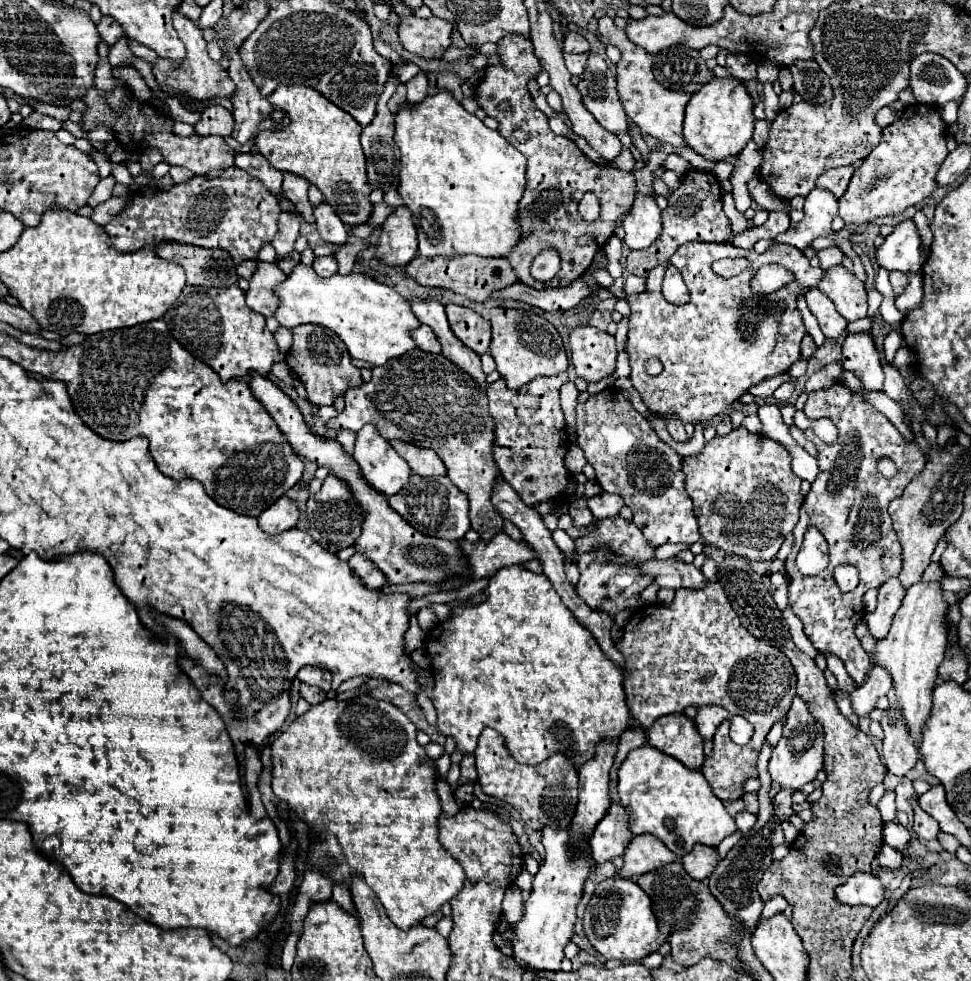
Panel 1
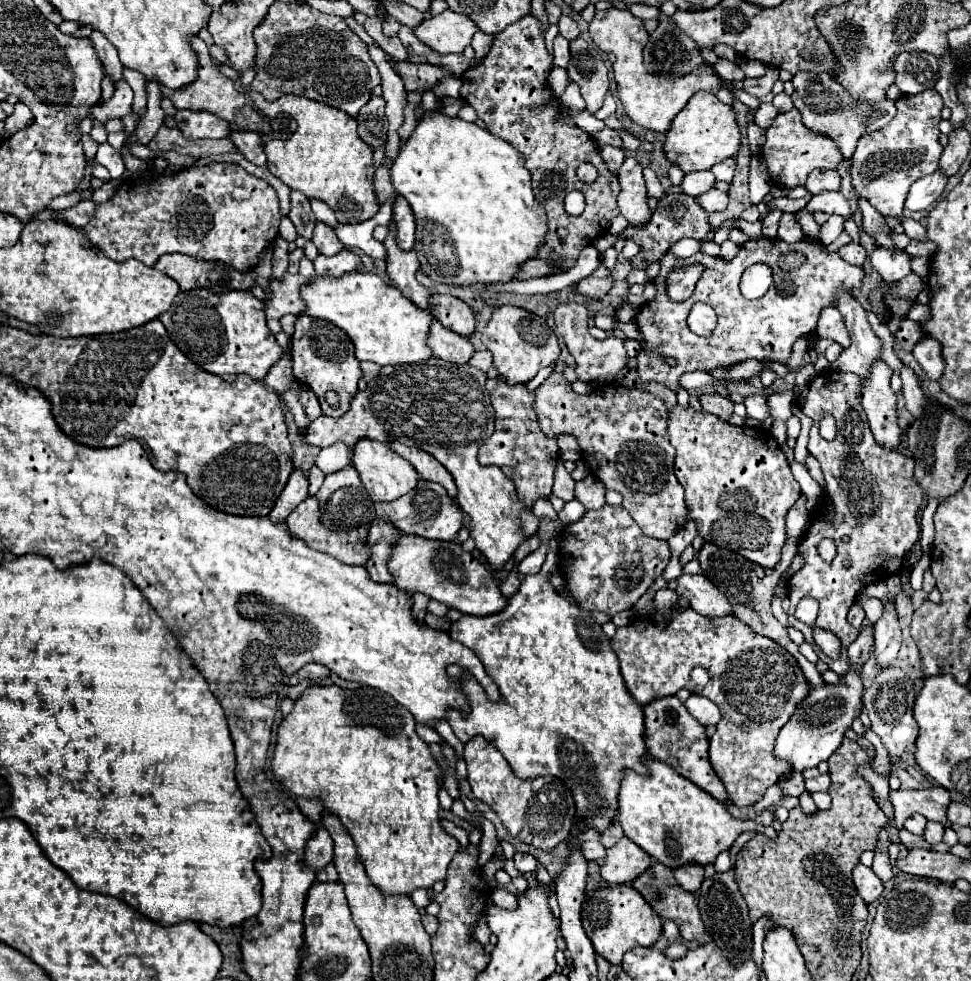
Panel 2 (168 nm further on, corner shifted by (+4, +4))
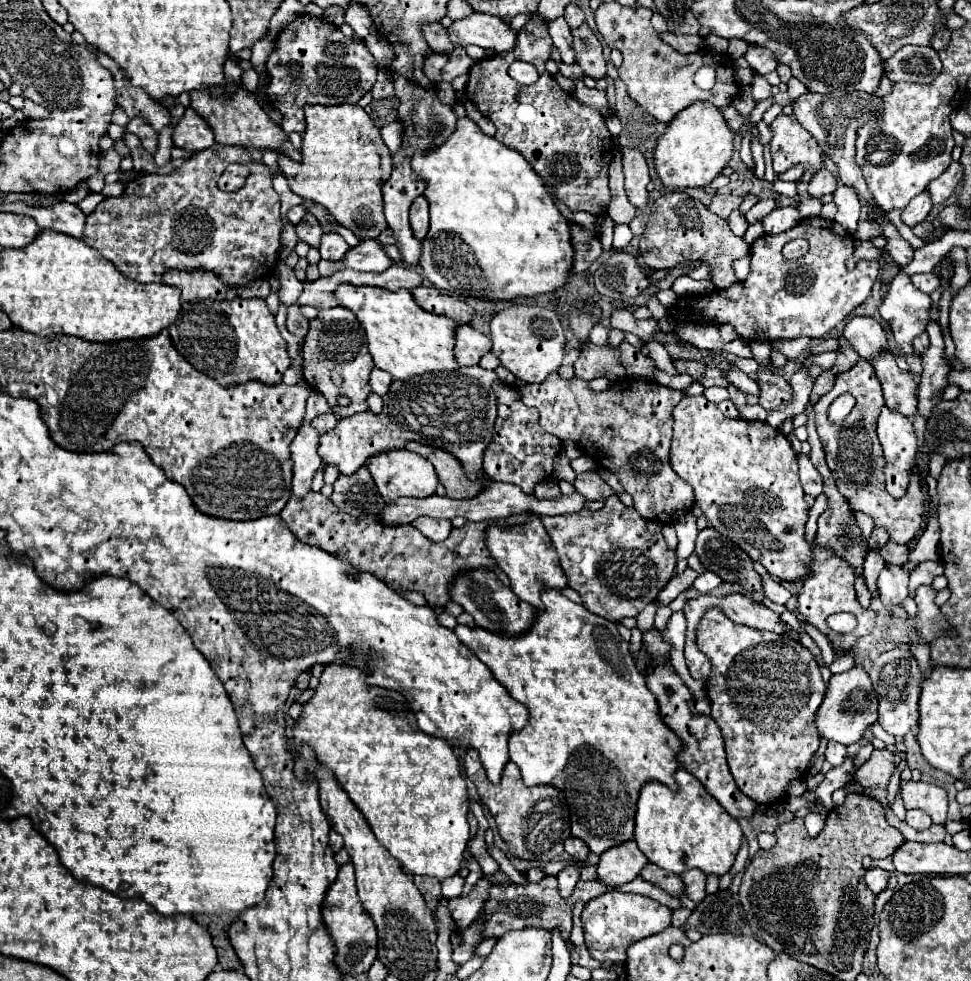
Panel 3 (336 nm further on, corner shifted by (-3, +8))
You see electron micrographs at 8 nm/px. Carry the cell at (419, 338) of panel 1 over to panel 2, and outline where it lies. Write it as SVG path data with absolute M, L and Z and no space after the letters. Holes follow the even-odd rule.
M438 321L432 323L428 345L438 359L458 363L458 365L468 363L470 357L474 355L474 347L472 347L468 337L456 335L448 327L442 327Z

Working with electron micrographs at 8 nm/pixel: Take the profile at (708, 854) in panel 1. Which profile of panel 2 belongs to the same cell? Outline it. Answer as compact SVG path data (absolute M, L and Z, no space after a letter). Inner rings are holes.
M684 865L674 869L674 877L684 891L696 893L704 881L704 869L698 865Z

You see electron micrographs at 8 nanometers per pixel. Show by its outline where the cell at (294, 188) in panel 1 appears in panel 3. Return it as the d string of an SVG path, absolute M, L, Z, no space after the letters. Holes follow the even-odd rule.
M307 213L295 229L297 229L297 237L299 239L309 243L311 247L319 247L319 239L323 235L323 227L319 225L319 221L311 213Z

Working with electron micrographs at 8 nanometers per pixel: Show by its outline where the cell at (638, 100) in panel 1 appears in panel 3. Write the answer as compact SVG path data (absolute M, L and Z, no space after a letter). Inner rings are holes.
M617 1L603 3L595 11L597 31L603 35L609 47L619 49L623 53L623 65L619 67L619 77L623 79L627 93L635 99L649 115L655 119L669 123L679 111L689 107L691 103L703 99L711 101L717 107L725 107L739 93L739 85L733 79L733 67L719 61L717 55L697 51L689 55L681 55L671 45L663 43L659 33L651 27L651 9L645 7L623 7ZM711 65L717 71L717 83L711 91L703 91L693 83L693 75L699 67Z

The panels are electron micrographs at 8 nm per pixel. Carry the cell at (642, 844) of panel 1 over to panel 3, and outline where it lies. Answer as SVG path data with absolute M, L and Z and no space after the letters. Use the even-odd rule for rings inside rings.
M633 839L621 843L619 847L611 847L605 851L597 863L599 881L607 885L623 885L639 877L641 869L649 863L649 859L641 853Z

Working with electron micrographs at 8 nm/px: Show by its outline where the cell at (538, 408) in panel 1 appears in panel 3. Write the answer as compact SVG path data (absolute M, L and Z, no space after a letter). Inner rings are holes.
M495 383L495 395L499 403L499 417L495 421L495 437L483 455L485 473L493 481L519 485L527 495L533 495L533 487L551 475L553 461L561 453L563 443L561 439L541 431L537 411L523 405L517 387Z

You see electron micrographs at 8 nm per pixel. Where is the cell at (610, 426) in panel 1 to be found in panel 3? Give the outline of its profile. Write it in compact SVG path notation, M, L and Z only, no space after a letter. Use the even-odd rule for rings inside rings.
M557 371L545 379L545 383L535 385L523 385L519 387L523 403L527 407L535 407L541 415L541 427L559 437L561 441L575 441L585 455L589 455L601 469L609 469L617 475L623 489L633 497L633 507L637 513L647 521L659 521L659 523L675 523L679 517L687 515L693 507L693 487L689 487L679 475L673 471L669 461L669 449L671 449L671 429L673 429L673 417L671 411L683 399L681 391L675 391L671 387L659 385L655 381L631 381L623 379L619 383L613 383L609 389L597 393L591 391L589 385L577 377L563 379Z

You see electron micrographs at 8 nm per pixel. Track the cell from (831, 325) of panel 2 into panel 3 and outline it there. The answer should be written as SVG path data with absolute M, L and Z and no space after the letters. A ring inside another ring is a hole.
M873 317L849 319L843 327L843 337L863 359L873 359L873 355L879 355L887 347L885 329Z

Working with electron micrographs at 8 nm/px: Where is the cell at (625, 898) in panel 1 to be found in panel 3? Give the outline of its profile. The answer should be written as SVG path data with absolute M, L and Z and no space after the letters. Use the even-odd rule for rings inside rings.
M609 891L585 903L581 921L583 921L585 943L587 943L589 953L599 961L623 963L625 951L631 943L645 939L649 935L661 933L671 925L671 909L645 895Z

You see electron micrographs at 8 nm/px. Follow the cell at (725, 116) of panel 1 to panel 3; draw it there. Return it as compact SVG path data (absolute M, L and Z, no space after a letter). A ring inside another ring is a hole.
M697 101L677 113L677 117L667 125L667 131L659 137L655 147L655 169L665 187L703 187L719 175L719 171L729 163L735 151L735 133L729 129L723 113L709 101Z

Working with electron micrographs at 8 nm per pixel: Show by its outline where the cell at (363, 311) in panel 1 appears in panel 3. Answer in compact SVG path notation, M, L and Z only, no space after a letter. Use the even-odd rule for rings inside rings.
M341 283L333 297L363 325L369 341L369 353L375 365L383 371L389 371L393 379L409 381L419 373L453 371L459 367L453 357L453 331L457 325L447 317L429 313L419 307L411 291L391 293L381 287L355 287L351 283Z

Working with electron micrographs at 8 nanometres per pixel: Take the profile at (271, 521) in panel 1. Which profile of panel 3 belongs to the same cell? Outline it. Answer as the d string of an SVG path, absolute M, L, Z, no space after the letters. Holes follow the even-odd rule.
M301 425L297 437L291 443L293 457L293 489L291 493L297 499L303 499L311 491L311 481L321 467L321 457L317 453L319 433L311 425Z

